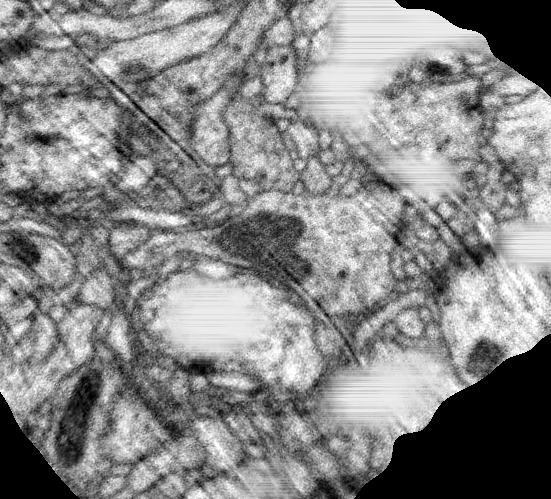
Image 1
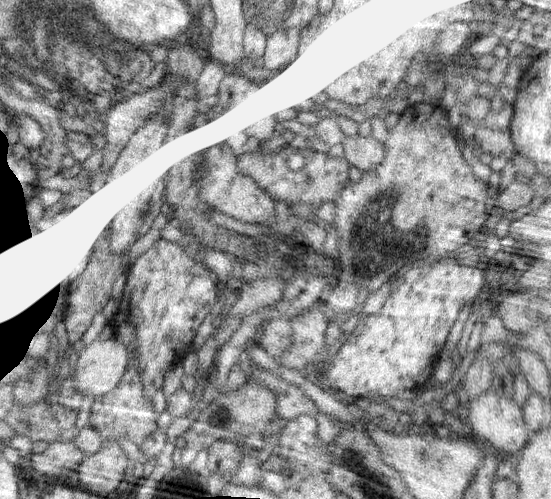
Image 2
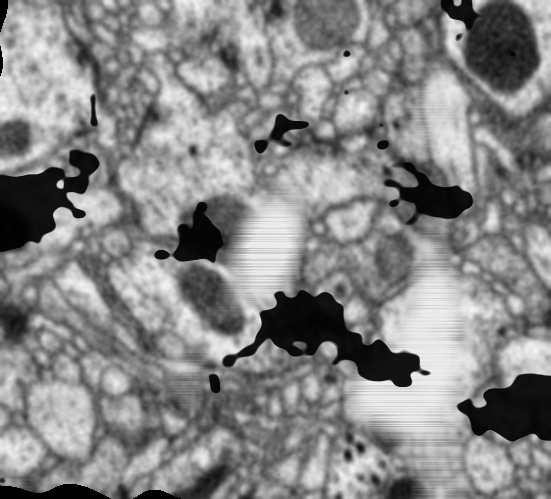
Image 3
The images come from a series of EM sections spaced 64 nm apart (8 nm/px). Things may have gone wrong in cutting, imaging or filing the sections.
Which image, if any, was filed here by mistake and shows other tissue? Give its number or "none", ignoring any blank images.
none

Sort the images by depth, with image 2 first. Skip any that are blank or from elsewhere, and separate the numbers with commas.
2, 1, 3

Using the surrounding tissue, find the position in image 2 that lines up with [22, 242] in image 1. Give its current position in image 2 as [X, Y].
[212, 412]

